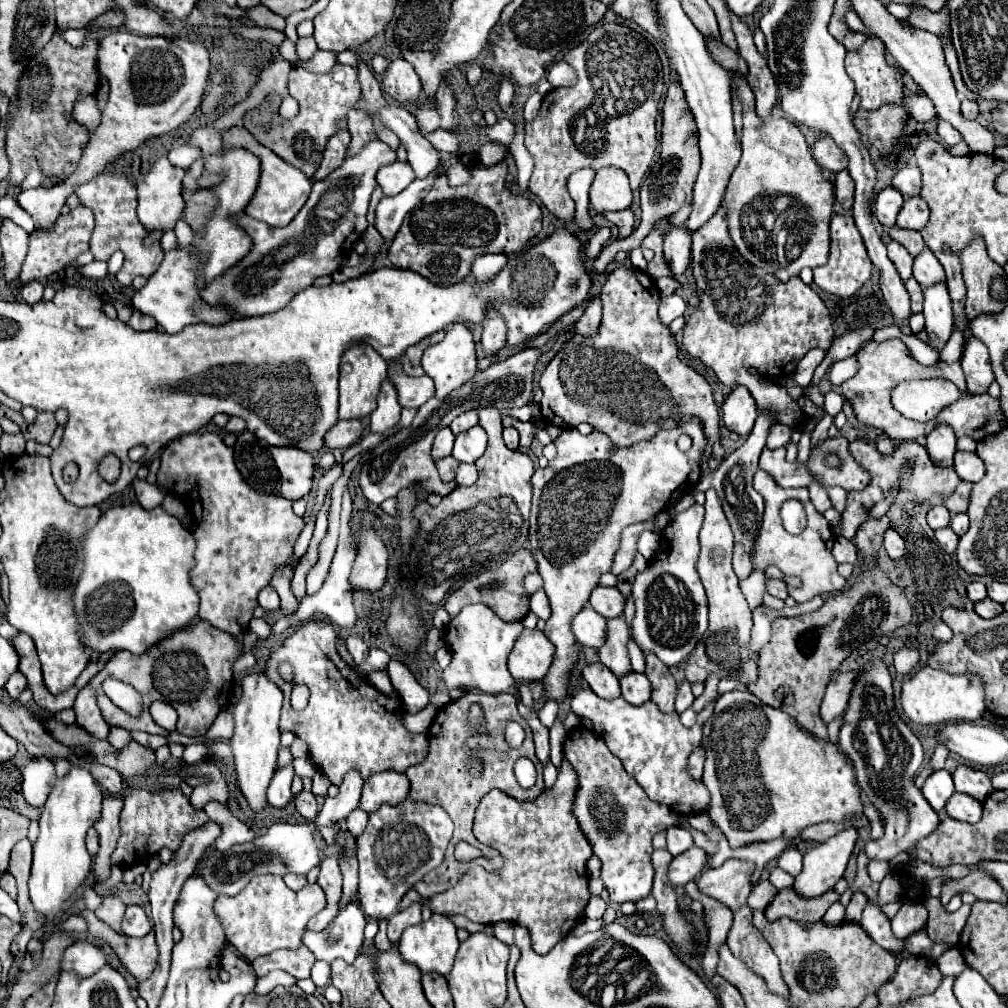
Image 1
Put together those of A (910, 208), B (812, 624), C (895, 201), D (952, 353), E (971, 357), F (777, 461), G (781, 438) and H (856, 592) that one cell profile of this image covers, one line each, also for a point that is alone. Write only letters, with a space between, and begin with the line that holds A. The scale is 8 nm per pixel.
A
B H
C
D
E
F
G

